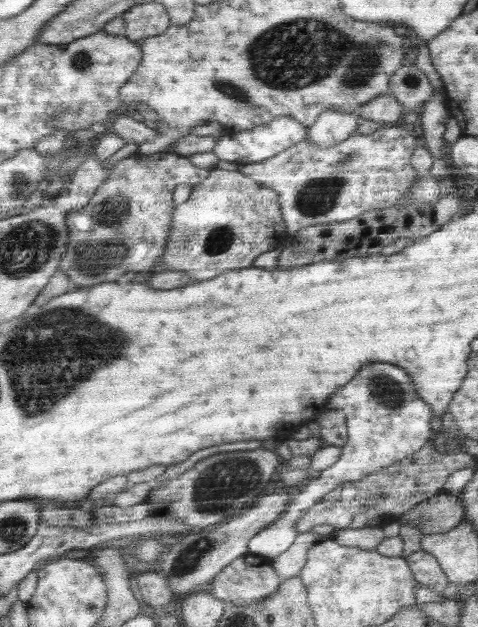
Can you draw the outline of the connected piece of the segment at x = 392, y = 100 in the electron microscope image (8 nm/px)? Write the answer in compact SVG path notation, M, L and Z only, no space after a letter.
M380 95L369 103L360 106L360 124L366 120L374 120L380 124L401 123L405 114L402 103L392 95Z

